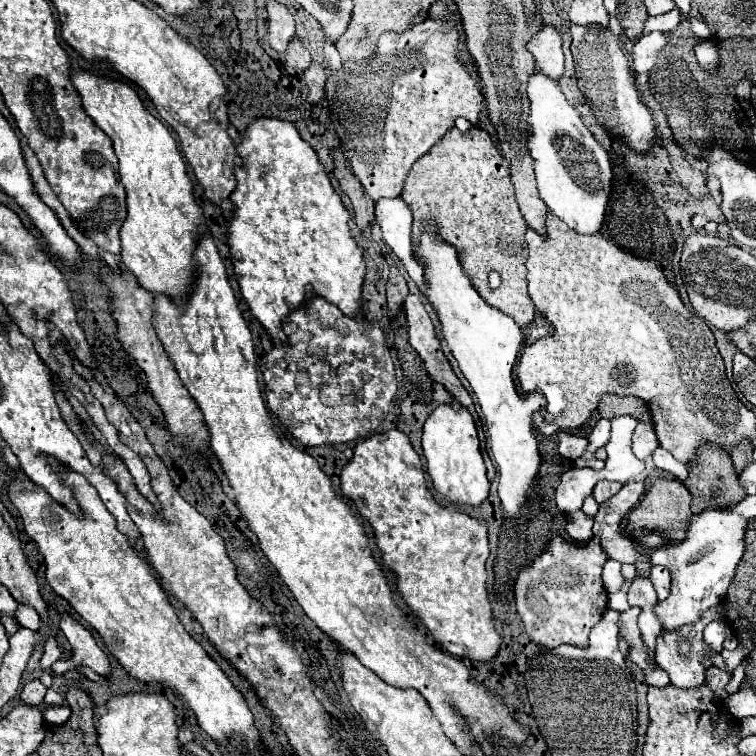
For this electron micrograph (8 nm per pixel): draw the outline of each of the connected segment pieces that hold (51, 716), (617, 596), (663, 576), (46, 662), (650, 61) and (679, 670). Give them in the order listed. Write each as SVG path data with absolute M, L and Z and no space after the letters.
M62 705L62 707L50 707L44 711L44 721L48 725L64 725L64 721L68 721L70 717L70 707Z
M627 580L624 585L622 586L622 589L617 591L616 593L608 594L608 605L611 609L626 611L626 609L630 609L630 605L627 603L627 594L623 592L623 588L628 588L632 584L632 580Z
M652 567L650 573L652 573L652 583L656 587L656 593L658 593L658 601L664 601L670 593L670 573L664 567Z
M48 637L48 641L44 643L44 655L42 655L42 659L40 659L42 671L48 671L60 657L62 657L62 653L60 653L58 641L56 641L54 637Z
M652 31L648 35L642 35L632 49L632 67L638 73L648 73L656 65L658 53L662 53L666 45L668 45L668 35L662 31Z
M720 607L708 609L708 613L704 613L704 617L696 625L688 625L684 629L678 629L676 633L662 633L658 637L658 645L662 645L662 655L664 655L664 671L668 673L670 683L676 689L698 689L704 683L704 673L706 673L704 651L708 649L708 645L704 643L702 629L714 619L722 619Z

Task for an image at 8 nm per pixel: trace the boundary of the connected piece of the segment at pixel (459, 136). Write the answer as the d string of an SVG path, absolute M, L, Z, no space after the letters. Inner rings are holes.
M452 127L436 147L412 165L404 181L402 199L414 213L412 251L420 245L424 229L434 225L438 237L458 251L464 273L490 307L510 315L522 329L534 321L534 303L528 295L524 265L528 259L528 245L524 239L528 227L514 201L508 165L484 129L470 127L466 133L460 133ZM492 269L498 269L502 275L502 285L494 291L486 287Z

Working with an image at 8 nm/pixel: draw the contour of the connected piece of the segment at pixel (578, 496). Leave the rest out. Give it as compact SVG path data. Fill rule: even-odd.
M570 469L562 475L556 489L556 505L564 513L576 513L584 499L592 493L592 487L600 481L600 471L590 469ZM568 495L568 499L566 499Z

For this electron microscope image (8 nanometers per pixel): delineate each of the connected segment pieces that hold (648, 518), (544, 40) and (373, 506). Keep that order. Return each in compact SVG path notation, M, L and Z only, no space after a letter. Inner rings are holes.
M658 479L650 489L648 493L644 495L644 499L640 501L640 505L636 509L630 511L630 517L628 517L628 527L624 529L624 535L630 537L630 539L640 539L642 535L650 533L650 531L666 531L672 539L678 539L682 541L686 531L688 531L688 525L690 525L690 519L692 519L692 511L690 511L690 491L684 487L682 481L678 479Z
M544 27L528 43L528 51L534 55L536 65L546 77L560 81L564 77L564 53L562 39L554 27Z
M402 431L376 433L354 447L354 457L340 473L340 493L348 497L358 513L372 525L384 565L396 575L396 587L410 611L428 627L432 637L452 655L474 661L490 661L500 649L500 635L492 625L492 607L486 593L486 559L490 555L486 525L478 519L446 509L436 503L426 487L422 461L408 435Z

